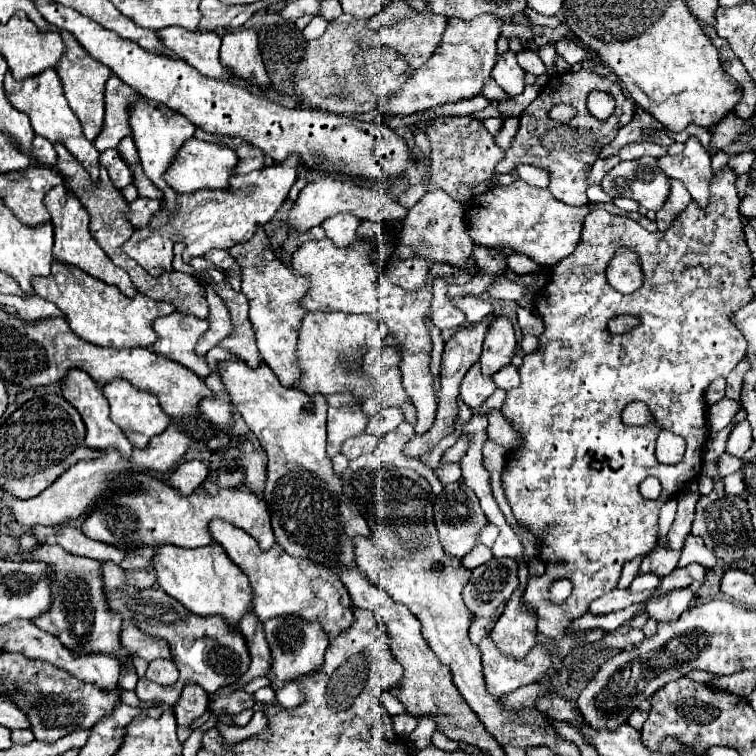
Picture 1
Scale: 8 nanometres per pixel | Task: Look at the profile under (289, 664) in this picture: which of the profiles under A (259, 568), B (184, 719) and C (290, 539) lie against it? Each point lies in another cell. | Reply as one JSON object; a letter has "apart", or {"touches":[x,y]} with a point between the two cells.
{"A":{"touches":[302,620]},"B":"apart","C":"apart"}

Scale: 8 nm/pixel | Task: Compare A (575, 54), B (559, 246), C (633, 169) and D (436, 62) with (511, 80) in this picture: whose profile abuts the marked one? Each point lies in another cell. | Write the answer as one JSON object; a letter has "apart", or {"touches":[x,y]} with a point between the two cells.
{"A":"apart","B":"apart","C":"apart","D":{"touches":[493,67]}}

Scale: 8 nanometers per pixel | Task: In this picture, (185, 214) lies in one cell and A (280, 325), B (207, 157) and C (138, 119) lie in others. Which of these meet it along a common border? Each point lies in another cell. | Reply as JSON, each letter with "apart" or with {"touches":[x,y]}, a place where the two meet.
{"A":{"touches":[251,237]},"B":{"touches":[208,189]},"C":{"touches":[165,207]}}

